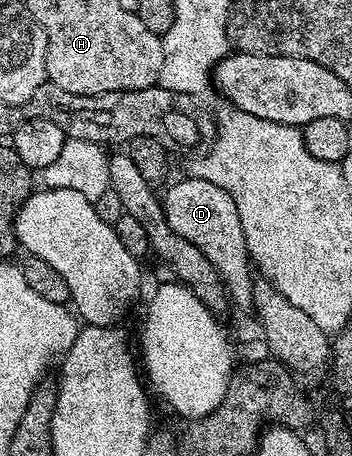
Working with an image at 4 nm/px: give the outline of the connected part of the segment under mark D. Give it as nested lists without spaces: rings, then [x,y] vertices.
[[[196,176],[176,182],[163,192],[162,204],[164,217],[174,233],[194,244],[202,250],[203,255],[215,267],[224,283],[229,302],[233,303],[233,311],[240,315],[236,327],[236,337],[244,349],[249,362],[260,362],[271,356],[269,342],[266,341],[266,331],[261,322],[255,318],[253,305],[254,275],[250,273],[250,252],[246,245],[245,229],[242,228],[241,214],[222,187],[214,182]]]

